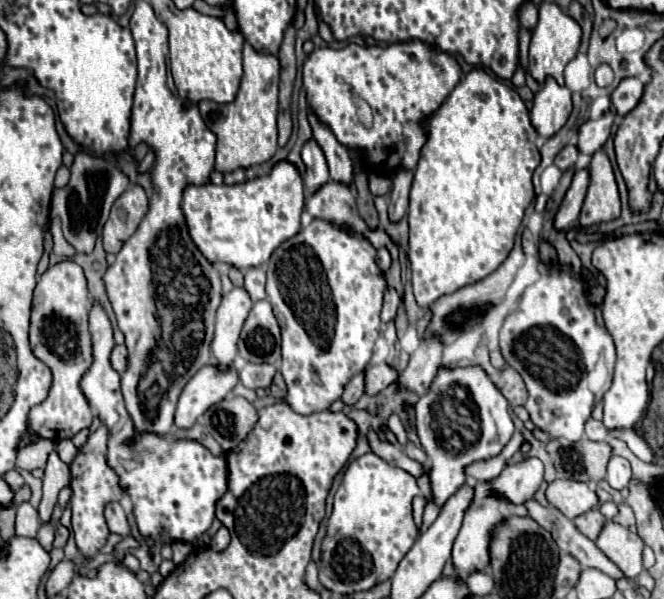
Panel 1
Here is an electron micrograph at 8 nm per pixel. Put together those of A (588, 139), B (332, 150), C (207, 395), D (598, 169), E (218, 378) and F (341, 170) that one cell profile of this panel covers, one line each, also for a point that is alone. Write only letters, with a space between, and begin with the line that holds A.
A
B F
C E
D

